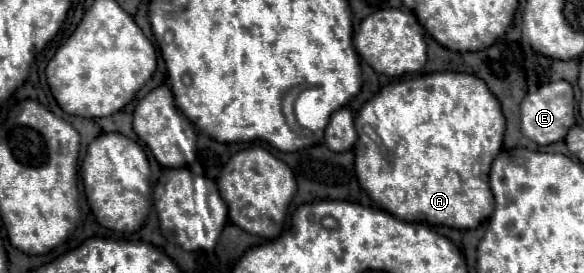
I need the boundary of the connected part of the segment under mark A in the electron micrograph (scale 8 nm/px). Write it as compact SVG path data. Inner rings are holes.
M442 71L390 83L382 87L374 99L366 101L356 115L358 143L354 167L358 183L384 211L404 221L474 229L494 211L494 199L488 187L488 171L490 163L502 149L504 125L506 123L498 99L476 75ZM368 127L376 131L376 135L382 139L382 145L376 145L368 137Z

